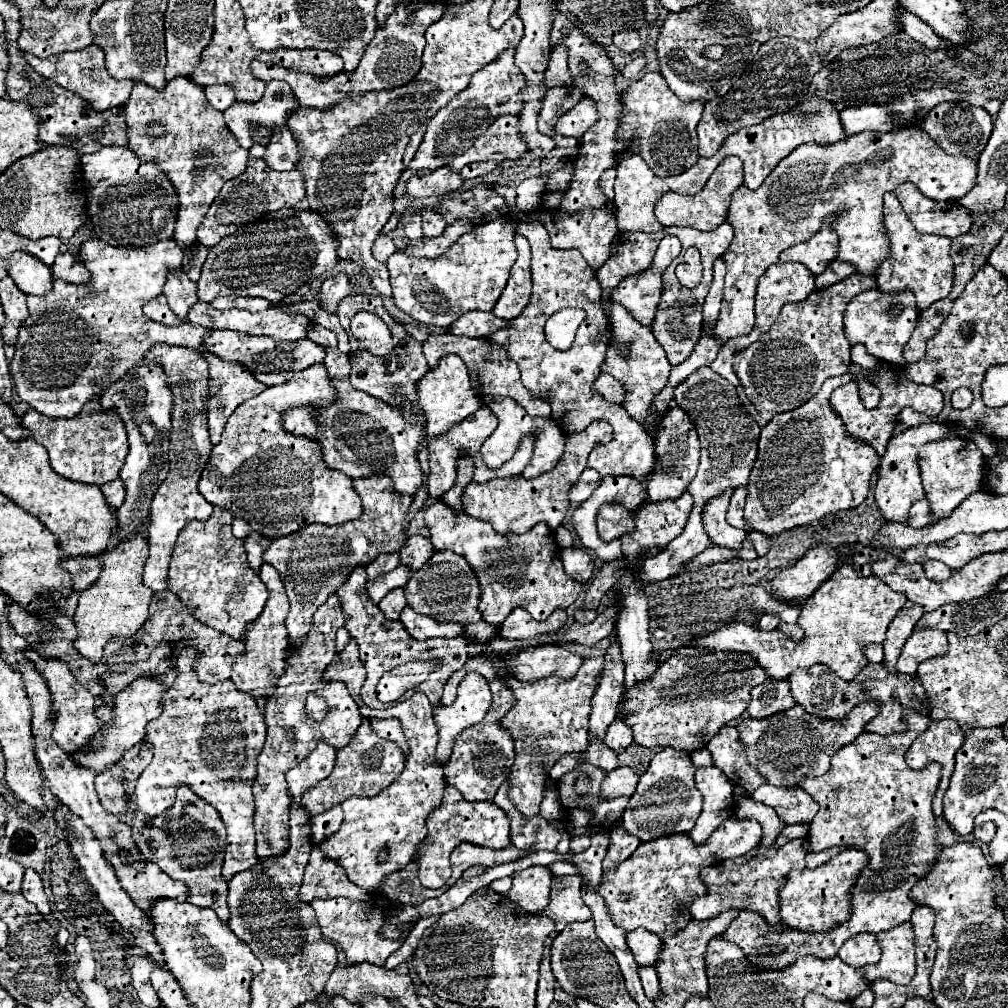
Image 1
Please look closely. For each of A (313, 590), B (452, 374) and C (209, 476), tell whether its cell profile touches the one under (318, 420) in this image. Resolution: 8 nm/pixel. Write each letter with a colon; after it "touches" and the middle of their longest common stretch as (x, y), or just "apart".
A: touches (390, 482)
B: touches (425, 420)
C: touches (317, 411)

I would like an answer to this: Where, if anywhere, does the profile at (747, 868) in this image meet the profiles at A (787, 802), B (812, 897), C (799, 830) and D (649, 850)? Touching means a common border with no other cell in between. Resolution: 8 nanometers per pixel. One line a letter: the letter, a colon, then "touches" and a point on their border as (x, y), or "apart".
A: touches (764, 804)
B: touches (781, 888)
C: touches (786, 839)
D: touches (725, 858)

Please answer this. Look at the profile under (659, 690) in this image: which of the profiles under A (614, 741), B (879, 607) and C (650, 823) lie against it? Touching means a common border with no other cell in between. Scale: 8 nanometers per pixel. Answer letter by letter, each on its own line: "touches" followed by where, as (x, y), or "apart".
A: touches (628, 726)
B: touches (746, 654)
C: touches (675, 748)

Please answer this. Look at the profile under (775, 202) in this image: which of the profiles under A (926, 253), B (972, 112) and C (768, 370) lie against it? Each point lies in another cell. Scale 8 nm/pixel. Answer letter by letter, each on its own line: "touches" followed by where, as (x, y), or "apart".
A: touches (885, 232)
B: touches (942, 148)
C: touches (865, 274)

